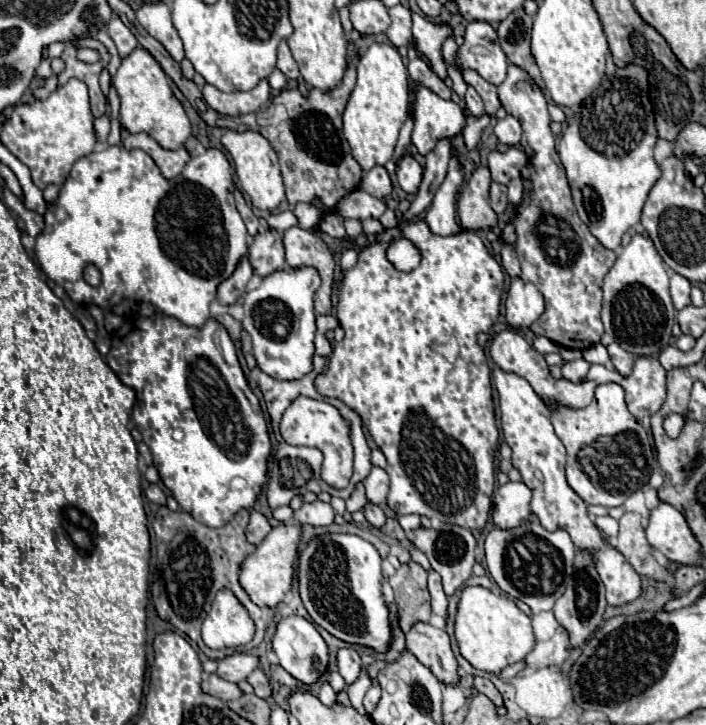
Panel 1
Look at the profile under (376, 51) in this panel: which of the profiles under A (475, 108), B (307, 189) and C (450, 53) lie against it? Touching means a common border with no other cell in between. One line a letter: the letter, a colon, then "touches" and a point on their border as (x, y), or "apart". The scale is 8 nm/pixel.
A: apart
B: touches (342, 120)
C: apart

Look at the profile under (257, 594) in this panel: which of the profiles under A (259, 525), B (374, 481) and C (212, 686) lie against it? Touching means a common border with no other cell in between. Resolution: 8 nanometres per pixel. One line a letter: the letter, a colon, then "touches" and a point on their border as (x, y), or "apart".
A: touches (265, 537)
B: apart
C: apart

